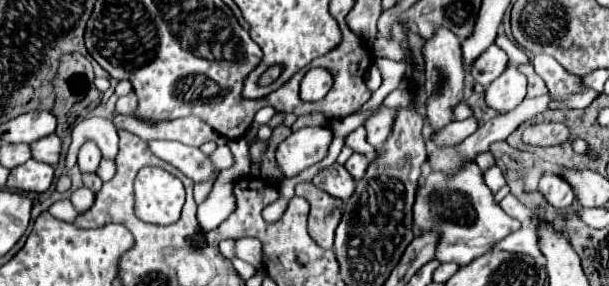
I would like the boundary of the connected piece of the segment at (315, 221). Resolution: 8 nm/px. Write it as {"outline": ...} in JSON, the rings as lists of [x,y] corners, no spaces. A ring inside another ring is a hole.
{"outline":[[[313,182],[297,184],[295,196],[303,196],[311,204],[309,218],[307,218],[309,236],[321,248],[333,248],[333,236],[335,236],[337,224],[341,222],[343,202],[339,198],[333,198],[327,192],[319,190]]]}

